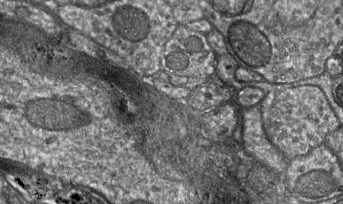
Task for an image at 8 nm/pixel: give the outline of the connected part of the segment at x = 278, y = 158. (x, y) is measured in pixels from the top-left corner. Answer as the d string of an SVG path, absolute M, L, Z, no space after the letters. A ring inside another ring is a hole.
M260 105L242 110L242 146L245 152L276 173L285 173L289 160L269 141L263 128Z

